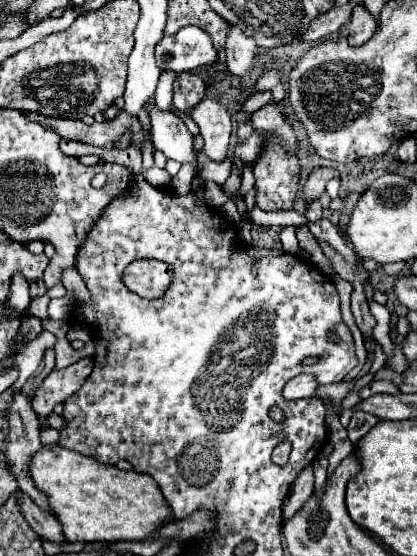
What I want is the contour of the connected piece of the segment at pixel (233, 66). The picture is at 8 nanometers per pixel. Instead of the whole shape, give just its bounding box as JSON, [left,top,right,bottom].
[225,26,255,74]

